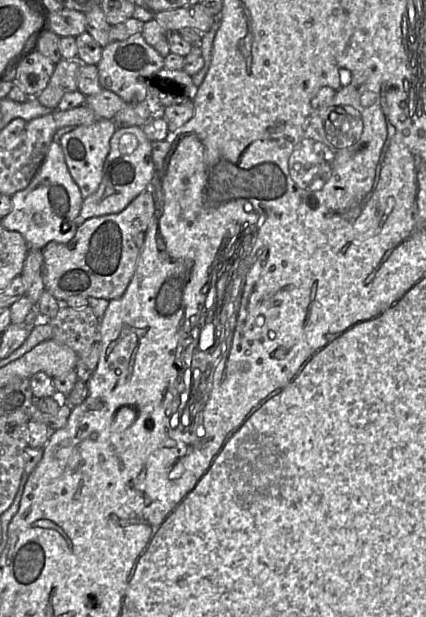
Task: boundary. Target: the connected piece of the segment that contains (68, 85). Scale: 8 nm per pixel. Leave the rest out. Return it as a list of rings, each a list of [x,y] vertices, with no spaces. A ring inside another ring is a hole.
[[[61,59],[55,64],[50,80],[37,96],[41,105],[56,110],[61,98],[69,92],[78,90],[78,71],[81,63],[78,59]]]

